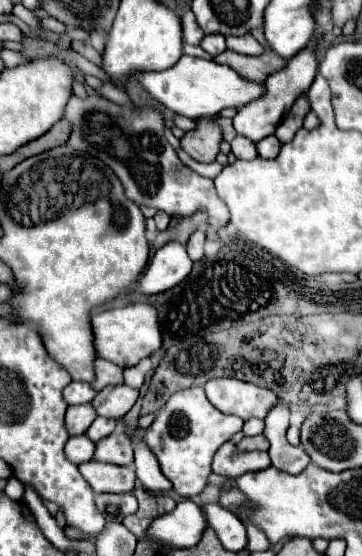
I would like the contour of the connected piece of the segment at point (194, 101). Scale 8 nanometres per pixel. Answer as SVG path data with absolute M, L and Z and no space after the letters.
M186 54L164 72L144 72L136 78L162 106L192 120L202 116L214 116L224 108L242 108L250 100L262 98L262 92L266 90L264 84L240 78L230 66L220 66L214 60L202 60Z

